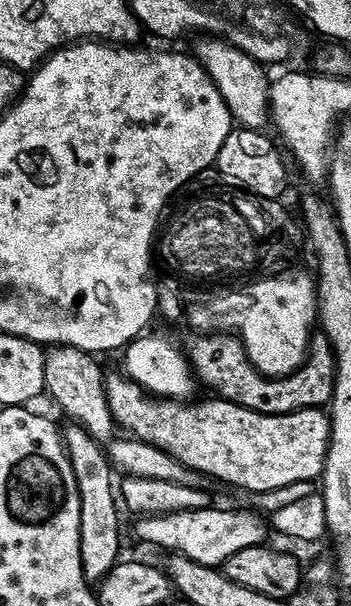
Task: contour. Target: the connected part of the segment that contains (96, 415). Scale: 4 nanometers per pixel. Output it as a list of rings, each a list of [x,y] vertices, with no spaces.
[[[52,346],[45,351],[44,354],[44,392],[52,395],[52,400],[68,415],[67,419],[71,423],[78,424],[85,428],[87,432],[99,442],[108,442],[113,439],[114,421],[112,411],[110,410],[110,402],[106,398],[106,386],[104,378],[105,369],[100,369],[100,364],[95,355],[90,352],[83,352],[77,348],[65,348],[63,346]]]

